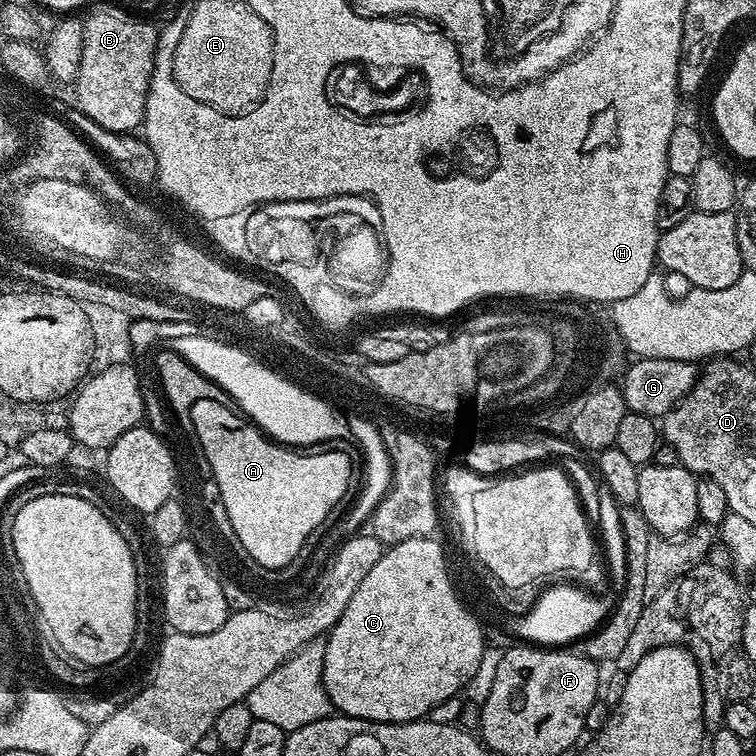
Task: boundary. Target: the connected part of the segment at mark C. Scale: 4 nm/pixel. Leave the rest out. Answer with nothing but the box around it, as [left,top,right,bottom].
[324,536,486,724]

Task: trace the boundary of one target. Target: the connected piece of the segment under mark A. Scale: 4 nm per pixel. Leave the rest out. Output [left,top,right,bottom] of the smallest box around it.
[193,403,350,570]

